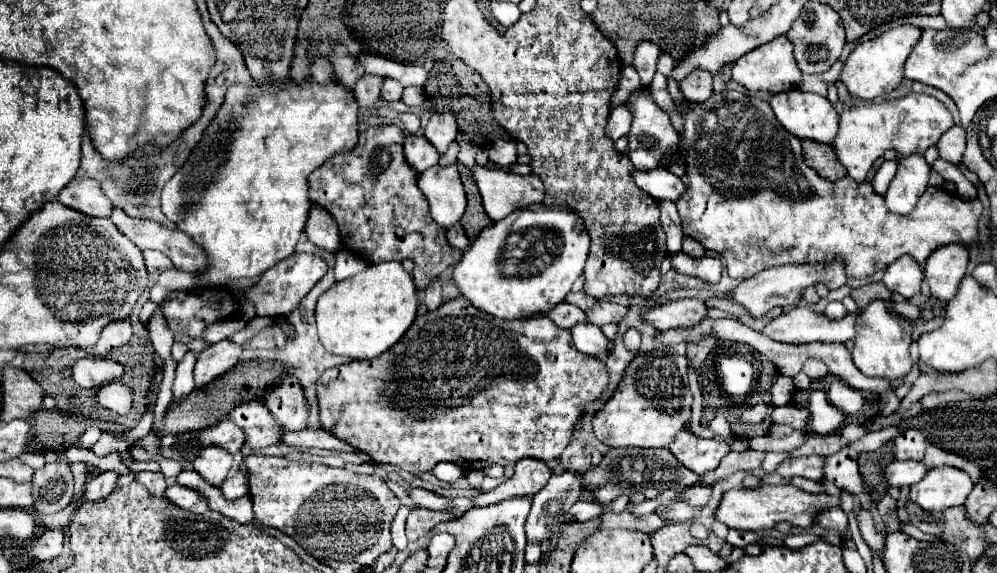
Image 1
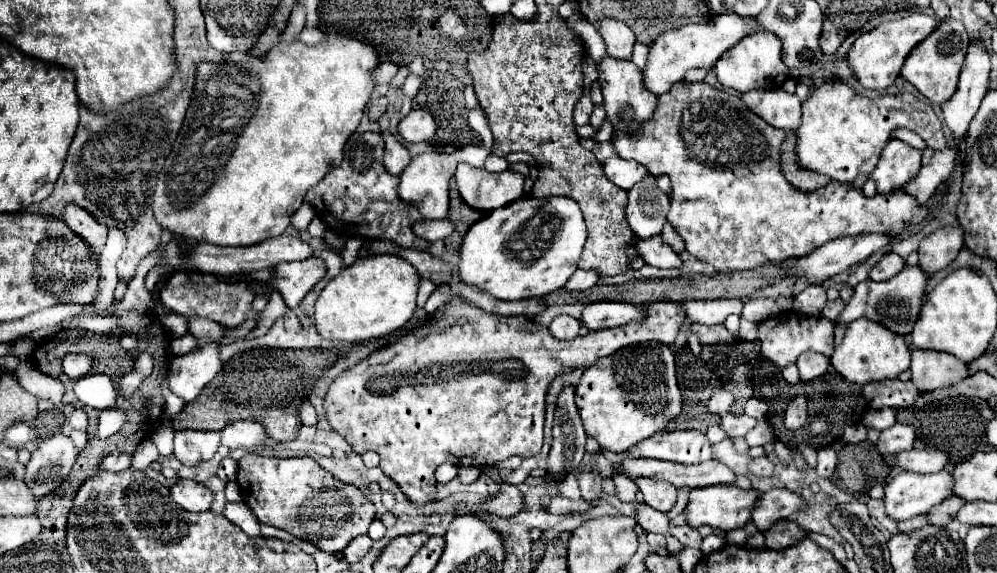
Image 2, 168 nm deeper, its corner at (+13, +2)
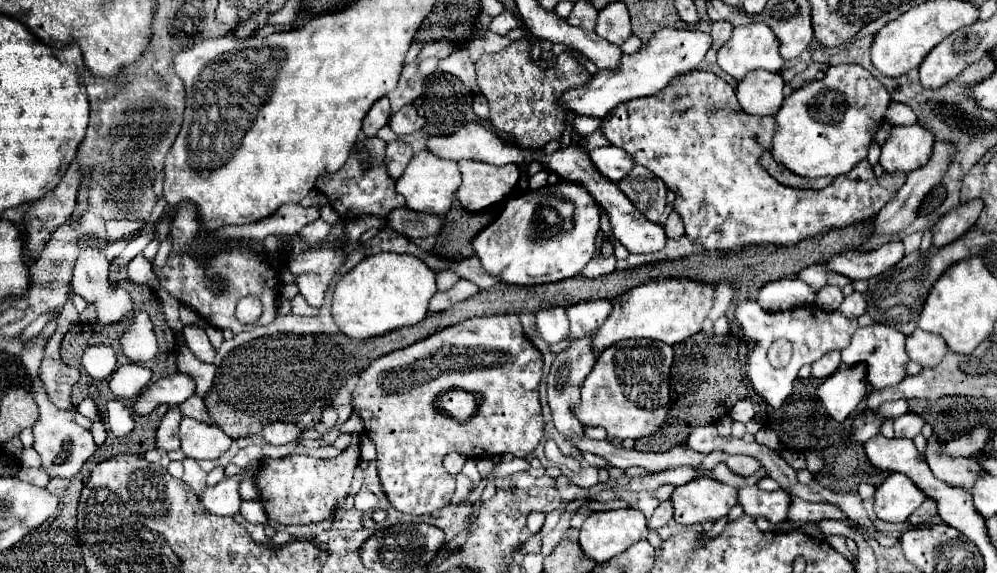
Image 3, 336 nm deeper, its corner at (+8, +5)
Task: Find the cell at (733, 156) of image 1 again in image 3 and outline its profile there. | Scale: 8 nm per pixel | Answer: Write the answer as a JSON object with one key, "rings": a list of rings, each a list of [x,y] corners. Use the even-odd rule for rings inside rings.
{"rings":[[[710,70],[684,72],[654,96],[618,104],[600,130],[612,146],[622,148],[636,164],[664,180],[666,188],[676,194],[672,206],[684,220],[686,236],[692,242],[702,244],[706,250],[730,250],[742,248],[742,244],[798,244],[798,240],[826,232],[826,228],[840,228],[868,220],[886,206],[907,178],[903,172],[884,172],[878,178],[874,176],[870,162],[864,158],[848,174],[836,176],[834,182],[822,190],[798,190],[778,184],[758,164],[758,158],[770,148],[774,118],[742,112],[734,88]]]}

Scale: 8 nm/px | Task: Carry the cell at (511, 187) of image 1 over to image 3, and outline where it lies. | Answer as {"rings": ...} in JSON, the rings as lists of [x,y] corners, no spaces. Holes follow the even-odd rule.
{"rings":[[[460,160],[462,184],[456,198],[464,210],[480,212],[492,204],[504,202],[520,178],[520,168],[516,164],[492,166],[486,162]]]}

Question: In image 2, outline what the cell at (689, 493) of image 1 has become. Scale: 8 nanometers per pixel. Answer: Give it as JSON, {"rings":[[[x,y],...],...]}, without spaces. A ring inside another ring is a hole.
{"rings":[[[637,479],[635,481],[641,489],[641,493],[645,495],[645,503],[651,505],[657,511],[667,513],[675,501],[677,501],[677,489],[671,483],[665,481],[649,481],[649,479]]]}

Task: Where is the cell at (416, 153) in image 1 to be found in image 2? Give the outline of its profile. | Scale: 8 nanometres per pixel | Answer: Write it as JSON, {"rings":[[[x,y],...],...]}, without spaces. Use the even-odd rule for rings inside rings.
{"rings":[[[387,135],[385,137],[385,157],[383,157],[385,169],[393,175],[401,175],[409,163],[411,163],[411,155],[407,147],[401,141],[397,141],[393,135]]]}

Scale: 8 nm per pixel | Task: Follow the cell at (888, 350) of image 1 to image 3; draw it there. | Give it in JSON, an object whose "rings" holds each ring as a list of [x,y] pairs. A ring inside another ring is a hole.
{"rings":[[[872,324],[866,328],[858,328],[848,344],[848,348],[842,350],[842,364],[844,366],[856,366],[864,364],[866,366],[866,380],[876,388],[884,390],[894,384],[900,384],[902,378],[906,378],[906,364],[908,364],[908,354],[904,350],[906,336],[890,326],[882,324]]]}

